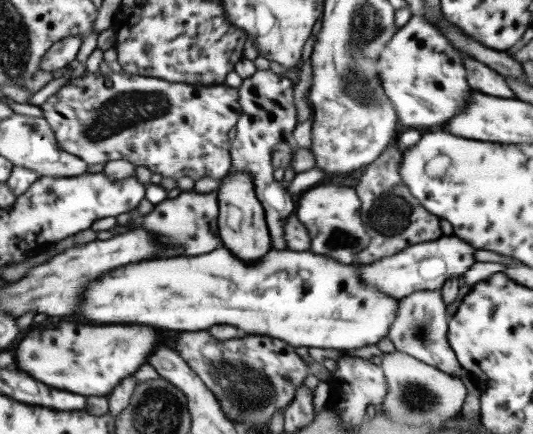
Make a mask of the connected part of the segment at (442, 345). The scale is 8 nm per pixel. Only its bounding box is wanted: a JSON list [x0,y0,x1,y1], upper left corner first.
[389,291,465,379]

